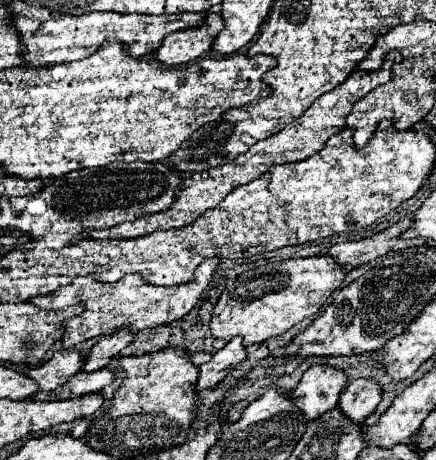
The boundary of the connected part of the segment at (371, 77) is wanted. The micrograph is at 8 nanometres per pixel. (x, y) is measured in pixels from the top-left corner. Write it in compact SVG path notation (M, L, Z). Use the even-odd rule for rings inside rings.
M391 54L391 58L387 58L385 66L381 70L377 71L362 71L356 70L347 78L347 82L339 84L335 90L323 94L319 100L315 100L315 104L301 116L297 118L295 122L287 124L279 134L273 134L269 136L267 140L259 140L255 146L251 146L245 154L237 156L233 162L229 164L223 164L219 168L211 168L207 172L197 172L189 178L183 180L183 188L179 190L177 194L177 200L175 204L165 210L165 212L157 212L157 214L151 214L151 216L143 216L143 218L137 218L133 222L123 222L123 224L117 224L113 228L107 228L107 230L93 230L93 232L87 232L83 236L87 238L95 238L95 240L101 240L101 238L115 238L115 240L123 240L123 238L137 238L137 236L145 236L145 234L151 234L155 230L167 230L167 228L183 228L187 224L191 224L199 214L203 214L205 210L209 208L215 208L219 206L227 194L231 190L235 190L237 186L243 186L247 182L253 182L257 180L261 174L265 174L273 164L287 164L287 162L301 162L309 156L313 156L315 152L319 152L325 142L337 134L341 128L345 128L345 116L351 112L353 104L357 100L361 100L363 96L366 96L369 92L374 90L380 85L387 83L391 79L391 64L393 62L401 62L399 54Z

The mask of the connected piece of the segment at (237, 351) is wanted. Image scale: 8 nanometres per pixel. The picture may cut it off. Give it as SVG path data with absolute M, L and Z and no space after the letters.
M233 338L221 350L213 354L213 358L199 366L199 380L197 380L197 394L201 396L207 388L213 388L219 380L223 380L243 358L247 356L247 348L243 346L241 338Z

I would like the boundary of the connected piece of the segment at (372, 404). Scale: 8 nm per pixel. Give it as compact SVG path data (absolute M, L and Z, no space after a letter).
M357 378L357 380L351 380L343 390L339 408L347 412L347 416L353 422L365 422L365 418L373 414L373 410L381 402L381 396L383 396L383 388L377 380Z

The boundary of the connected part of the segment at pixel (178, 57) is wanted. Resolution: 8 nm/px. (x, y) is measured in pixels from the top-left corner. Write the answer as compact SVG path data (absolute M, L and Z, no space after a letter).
M207 12L203 22L195 28L185 28L169 34L157 48L157 60L167 66L187 64L207 50L211 50L215 36L223 28L223 19L219 12Z

